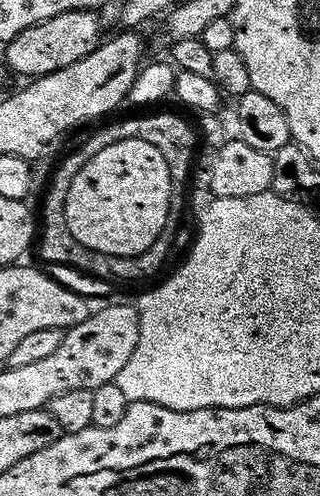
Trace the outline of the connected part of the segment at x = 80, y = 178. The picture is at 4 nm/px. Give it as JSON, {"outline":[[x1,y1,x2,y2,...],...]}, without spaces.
{"outline":[[130,138,121,140,105,152,97,152,85,168,73,180,73,188,69,188,69,200,67,201,67,223,69,232,85,248,91,250,92,255,104,258,140,258,161,236,165,224,169,220,171,211,171,173,165,156,153,144,145,140]]}

